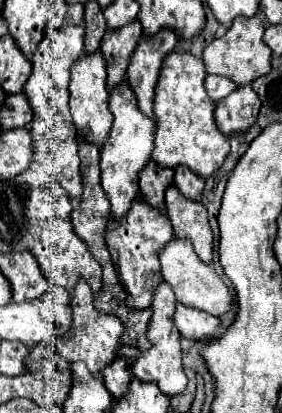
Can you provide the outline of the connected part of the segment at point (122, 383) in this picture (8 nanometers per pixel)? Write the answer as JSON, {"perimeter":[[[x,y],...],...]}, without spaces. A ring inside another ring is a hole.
{"perimeter":[[[123,345],[119,347],[119,359],[115,359],[115,363],[107,365],[101,371],[105,387],[111,391],[113,397],[123,397],[127,393],[129,381],[131,381],[131,363],[137,355],[139,355],[139,349],[131,345]]]}

